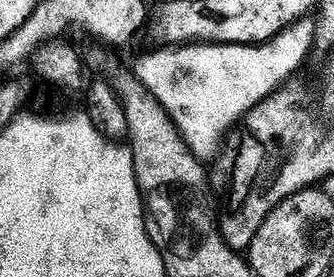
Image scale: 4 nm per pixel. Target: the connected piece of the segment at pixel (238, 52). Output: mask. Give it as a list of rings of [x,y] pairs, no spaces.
[[[302,18],[266,44],[191,44],[157,50],[161,52],[153,52],[135,64],[135,74],[167,110],[181,132],[181,139],[195,153],[198,161],[213,162],[223,151],[223,141],[244,121],[245,115],[257,104],[268,100],[290,77],[298,73],[295,71],[314,51],[313,41],[314,21]]]

